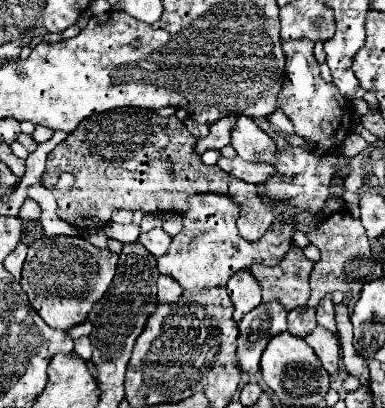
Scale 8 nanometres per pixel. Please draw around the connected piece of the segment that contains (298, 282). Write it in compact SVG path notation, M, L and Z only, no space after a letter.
M291 246L277 266L251 264L249 272L259 282L263 302L279 302L287 312L307 302L309 274L315 262L305 258L299 246Z

